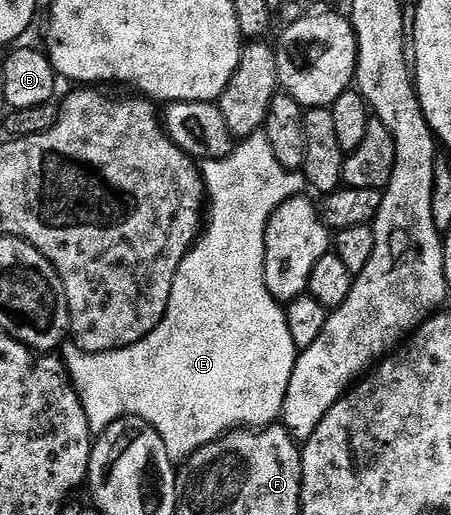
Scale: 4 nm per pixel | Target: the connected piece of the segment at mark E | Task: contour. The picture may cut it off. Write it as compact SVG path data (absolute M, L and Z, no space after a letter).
M265 130L254 131L245 136L235 146L233 152L225 155L223 159L205 160L201 164L200 174L204 180L205 194L208 196L208 222L198 238L194 240L194 246L180 261L178 272L172 281L172 291L170 300L166 305L166 312L162 320L156 325L156 329L152 329L152 333L148 333L148 337L115 351L90 355L88 352L80 350L72 341L67 342L60 351L60 356L62 355L63 361L66 362L67 369L65 368L65 370L68 372L69 382L74 384L74 390L80 397L91 432L104 432L110 428L110 424L118 419L134 415L138 419L143 419L148 425L152 425L152 429L156 429L156 433L160 433L160 441L164 441L166 451L170 454L171 460L174 461L184 461L198 448L209 443L215 443L221 435L227 435L230 431L261 429L277 424L282 414L284 397L288 393L288 381L292 381L294 362L298 360L300 354L300 349L292 341L292 333L288 333L288 321L283 304L272 298L266 288L264 281L264 245L266 244L266 222L270 220L272 213L285 199L293 199L295 195L303 194L303 176L297 170L280 165L280 161L276 161L272 147L268 145Z

